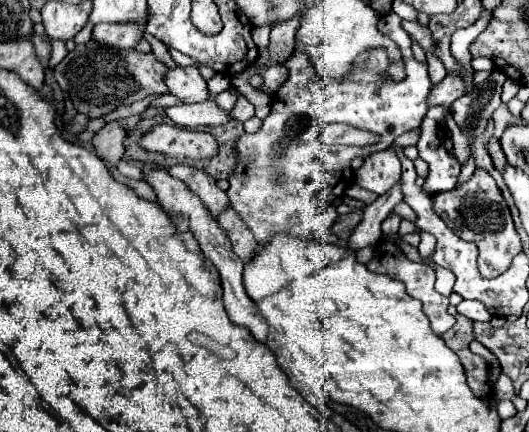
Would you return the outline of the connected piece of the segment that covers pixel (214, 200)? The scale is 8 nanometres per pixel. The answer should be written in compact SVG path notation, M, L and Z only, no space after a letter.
M172 165L168 169L168 173L176 179L184 181L188 185L188 189L194 195L198 195L214 219L218 219L218 215L222 211L226 211L226 207L230 207L230 201L226 197L226 193L222 189L218 189L216 179L208 177L204 171L194 169L194 167L186 167L186 165Z

